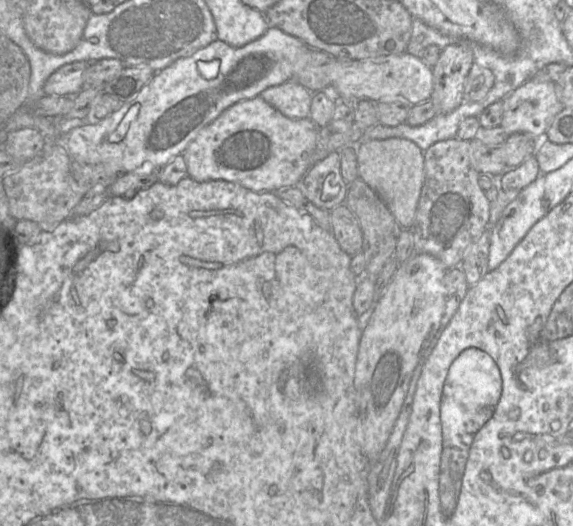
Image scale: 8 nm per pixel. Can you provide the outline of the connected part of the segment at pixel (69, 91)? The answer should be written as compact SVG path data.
M77 61L58 68L46 80L45 94L74 98L83 89L83 73L88 65L88 62Z

